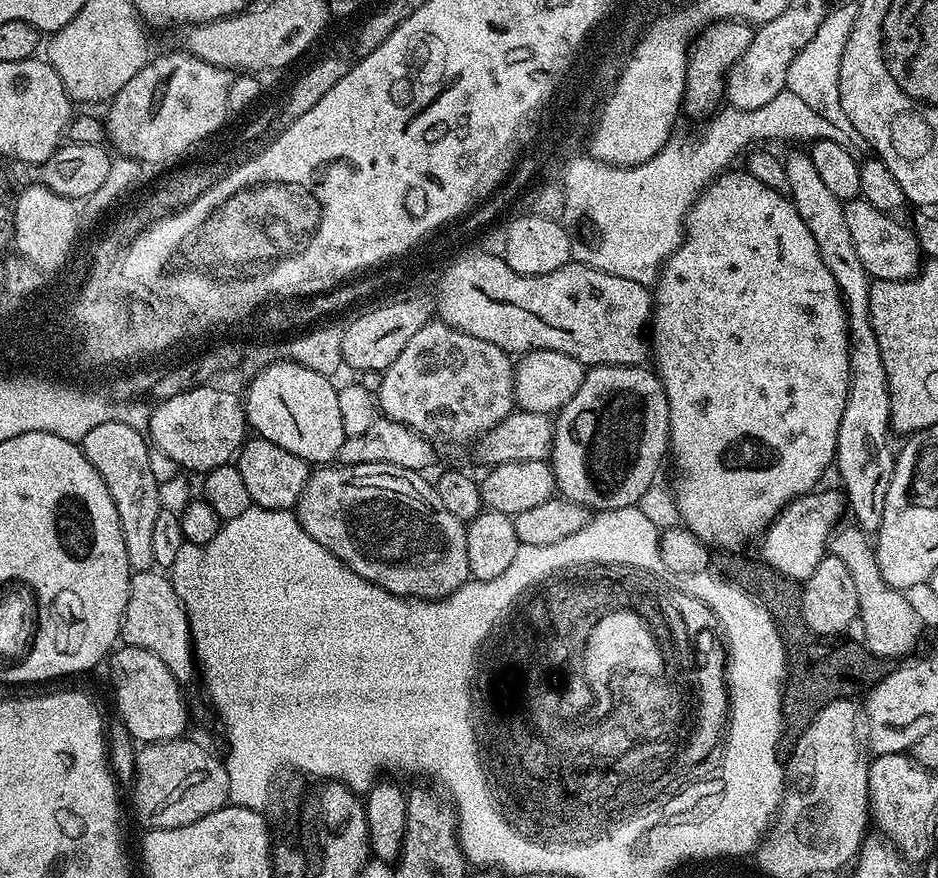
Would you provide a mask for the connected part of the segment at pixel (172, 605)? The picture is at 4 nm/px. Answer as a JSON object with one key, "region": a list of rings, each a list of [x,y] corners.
{"region":[[[163,571],[133,572],[120,627],[120,640],[129,648],[150,650],[150,654],[155,654],[160,661],[166,662],[166,670],[170,670],[170,674],[174,674],[181,685],[188,686],[192,675],[197,675],[198,665],[192,647],[188,615],[171,579]]]}

